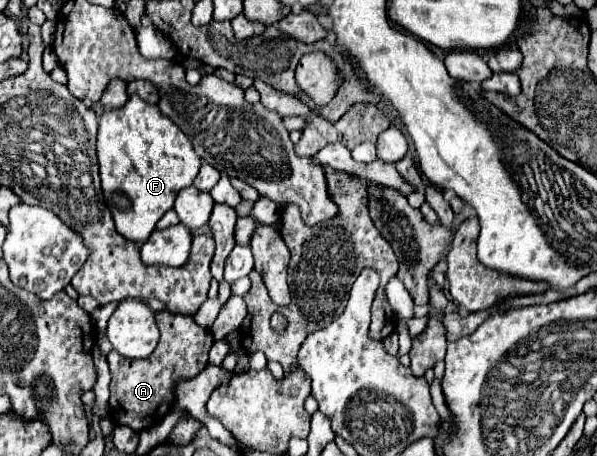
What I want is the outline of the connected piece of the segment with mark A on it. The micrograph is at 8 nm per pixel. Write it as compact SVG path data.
M161 311L157 313L157 325L161 339L149 359L125 359L117 355L117 351L107 355L109 369L113 371L109 417L115 421L115 425L127 425L133 427L133 431L143 431L145 427L157 425L171 411L173 385L179 379L195 377L207 367L207 353L215 341L213 335L199 327L189 315Z

